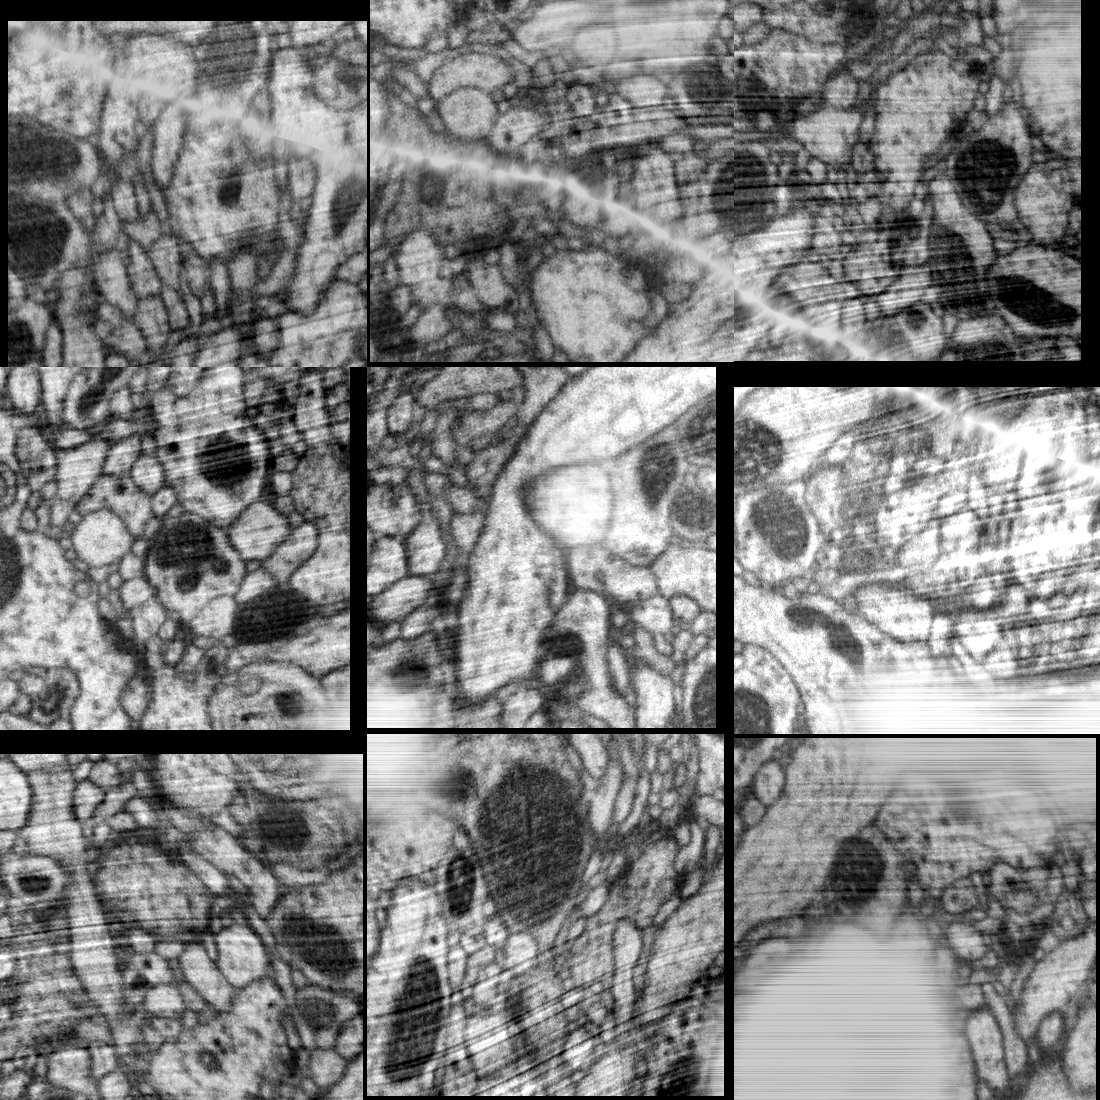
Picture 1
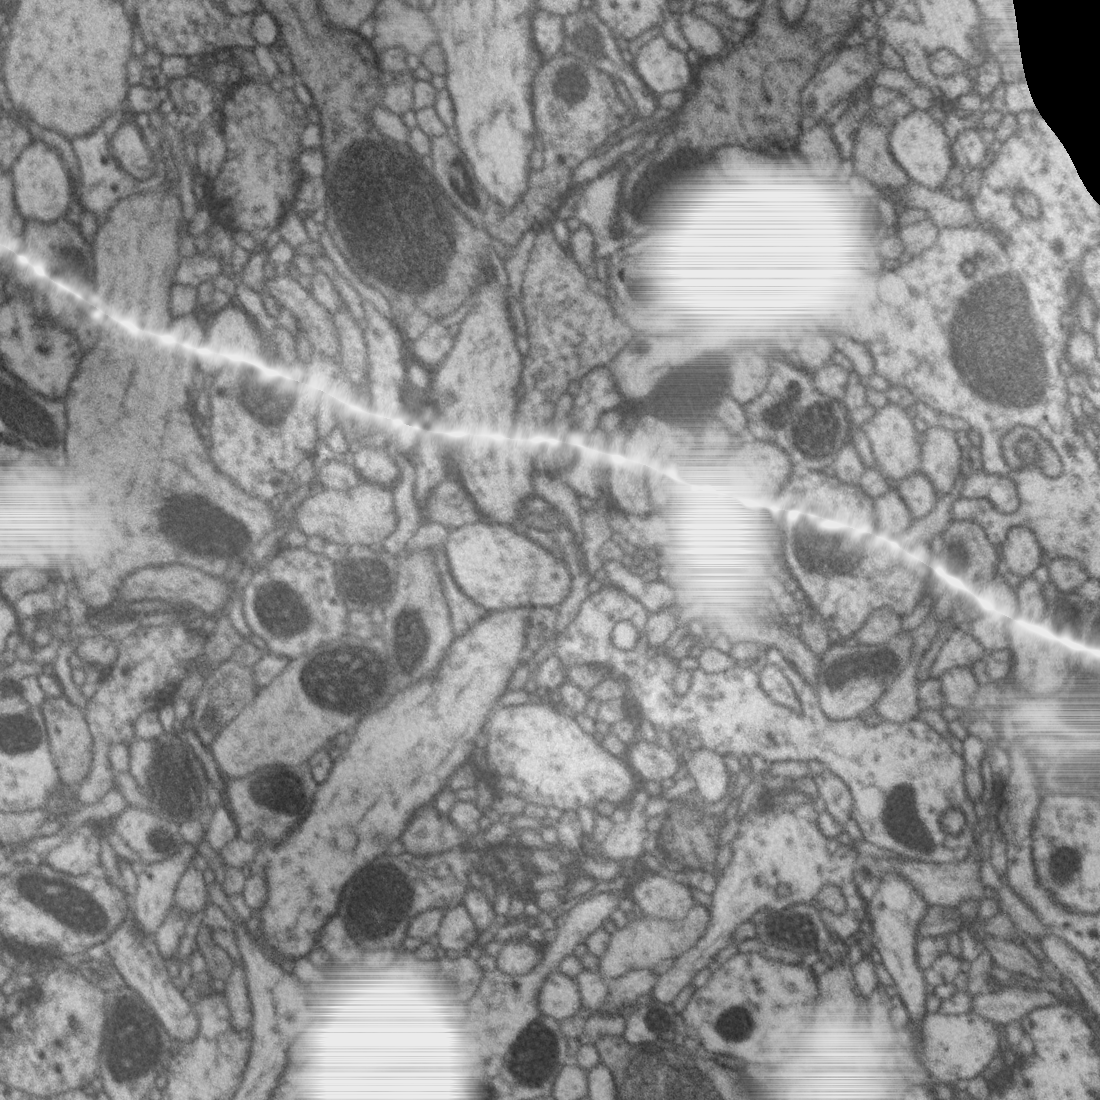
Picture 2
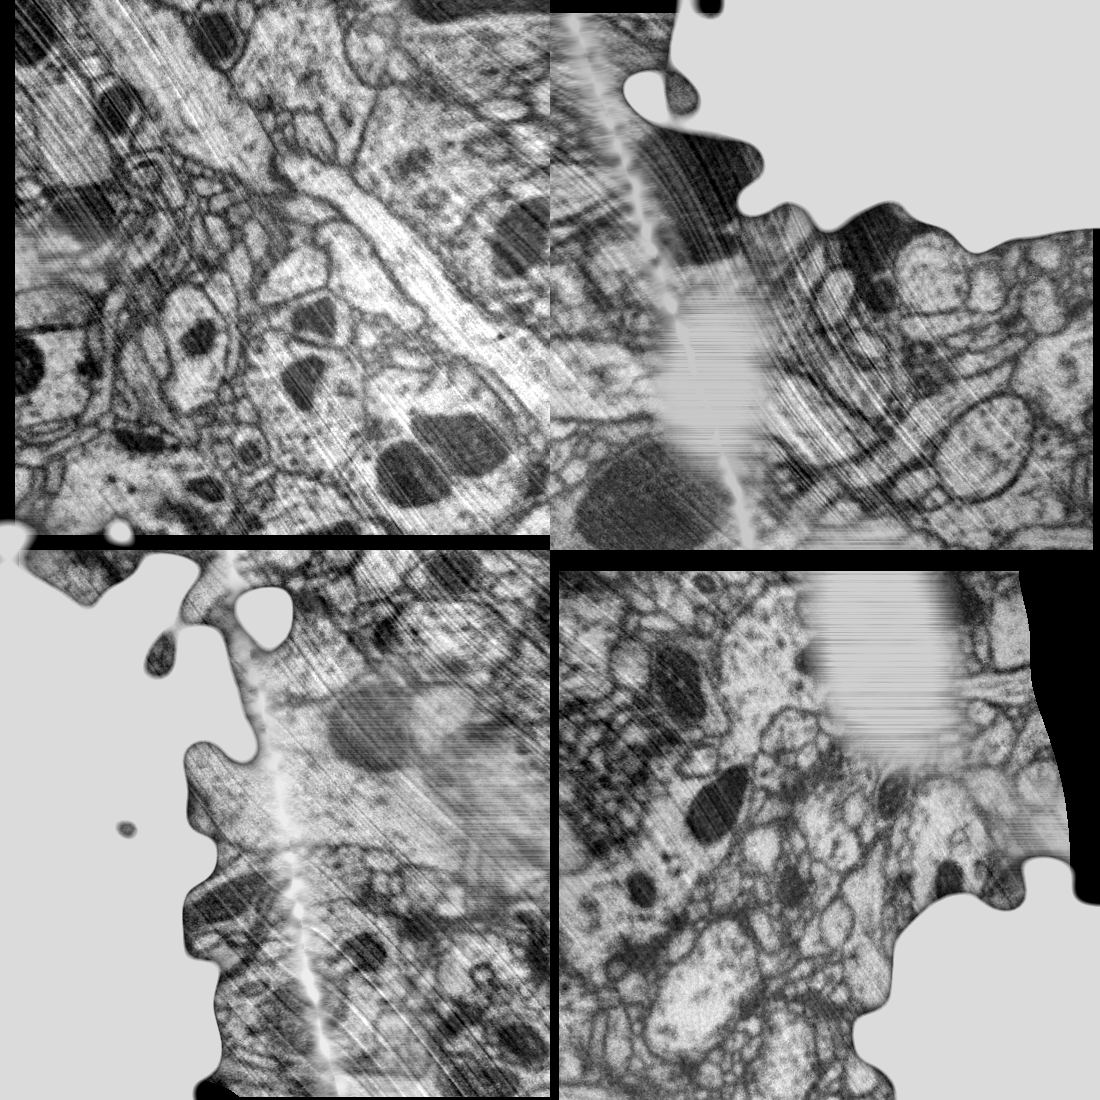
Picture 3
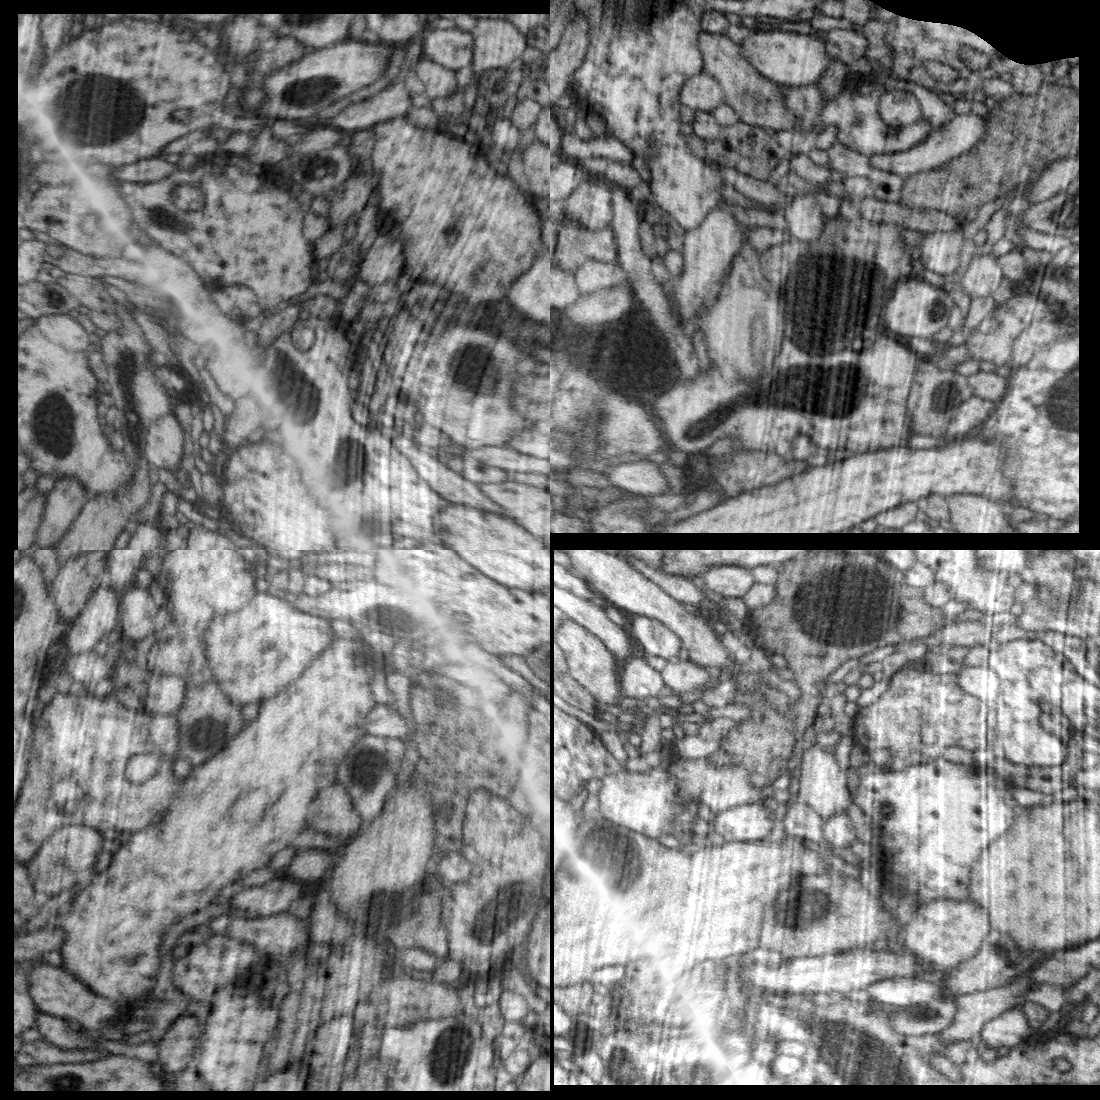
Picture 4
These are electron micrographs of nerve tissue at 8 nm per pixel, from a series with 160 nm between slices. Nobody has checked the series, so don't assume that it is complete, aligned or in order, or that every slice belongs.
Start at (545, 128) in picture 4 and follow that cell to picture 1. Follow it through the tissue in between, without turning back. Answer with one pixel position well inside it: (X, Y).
(121, 458)

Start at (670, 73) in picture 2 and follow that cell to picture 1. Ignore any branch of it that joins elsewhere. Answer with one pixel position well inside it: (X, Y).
(243, 953)

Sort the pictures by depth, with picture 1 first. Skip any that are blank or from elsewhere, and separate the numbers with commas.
1, 2, 3, 4

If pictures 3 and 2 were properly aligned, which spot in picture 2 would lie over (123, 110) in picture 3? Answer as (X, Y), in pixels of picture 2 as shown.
(281, 794)

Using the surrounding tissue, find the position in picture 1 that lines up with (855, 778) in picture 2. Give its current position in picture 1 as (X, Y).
(274, 226)

